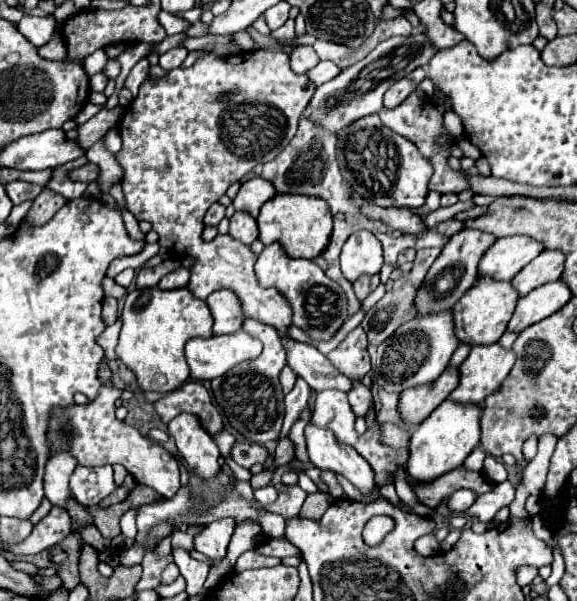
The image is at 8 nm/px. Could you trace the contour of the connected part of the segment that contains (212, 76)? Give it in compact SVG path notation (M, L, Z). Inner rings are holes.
M257 49L257 51L243 51L241 55L231 55L231 57L219 57L215 53L209 53L207 57L203 59L197 59L193 67L189 69L173 69L169 71L163 79L157 79L157 81L149 81L149 83L143 83L141 89L139 89L139 95L125 107L125 113L121 117L121 123L117 127L121 139L123 139L123 147L121 151L115 155L117 163L123 167L123 197L125 197L125 205L127 209L135 215L137 221L149 221L153 225L153 231L159 233L159 245L161 247L169 247L171 251L179 253L181 257L191 257L193 259L193 267L189 269L191 271L191 279L189 279L189 291L197 297L197 299L205 299L207 295L211 295L213 291L219 291L219 289L231 289L237 297L239 297L239 303L241 303L241 309L243 309L243 315L245 317L251 317L251 319L257 319L261 323L267 323L267 325L273 325L281 335L287 335L287 327L291 325L291 307L289 303L285 301L283 295L279 295L275 289L263 289L259 287L257 283L257 277L253 273L253 265L257 261L257 255L251 253L251 249L243 243L237 243L235 239L231 237L215 237L213 241L203 241L201 237L201 231L203 231L203 215L205 211L209 209L209 205L213 205L215 201L219 201L221 195L225 195L225 191L229 189L231 183L235 181L241 181L251 169L255 169L259 163L267 163L271 161L273 157L277 157L277 153L281 153L281 147L287 147L289 141L293 139L295 131L297 131L297 121L301 117L301 113L305 111L309 99L313 97L315 93L315 85L309 83L309 77L305 75L297 75L291 71L289 67L289 55L285 53L273 53L273 51L265 51L265 49ZM229 115L229 131L225 137L225 117Z

